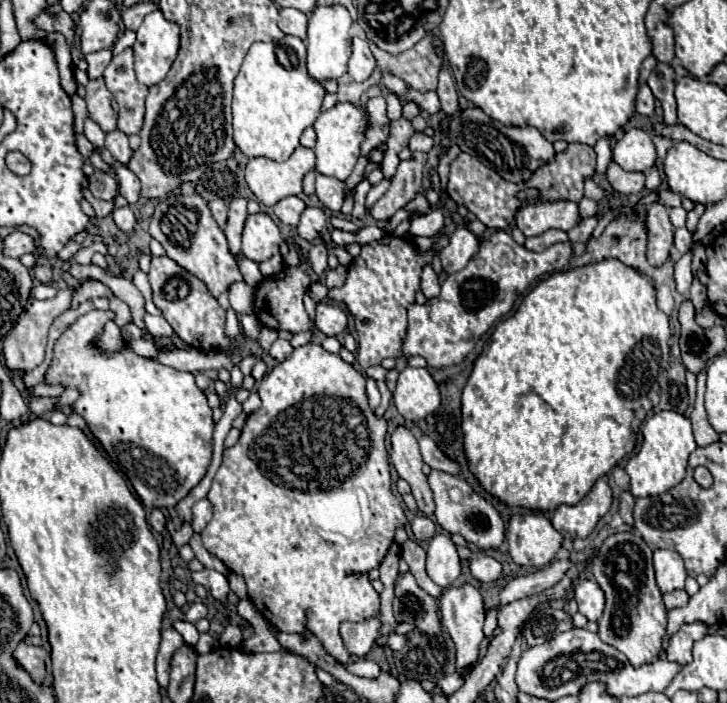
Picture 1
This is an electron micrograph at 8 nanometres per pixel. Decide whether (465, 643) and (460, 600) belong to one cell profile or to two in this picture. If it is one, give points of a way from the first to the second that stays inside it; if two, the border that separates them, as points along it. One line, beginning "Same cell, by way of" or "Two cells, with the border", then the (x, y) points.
Same cell, by way of (462, 622)

